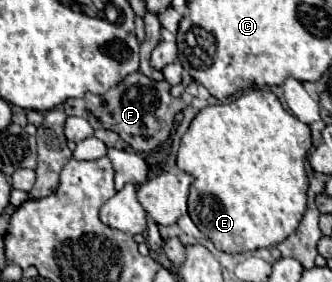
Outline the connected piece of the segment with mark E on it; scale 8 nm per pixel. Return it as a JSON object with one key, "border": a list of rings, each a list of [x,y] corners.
{"border":[[[253,88],[247,94],[239,96],[237,100],[229,102],[229,104],[217,104],[217,106],[203,108],[195,116],[195,120],[191,122],[189,130],[183,134],[181,146],[179,146],[179,152],[177,152],[177,166],[181,170],[185,170],[185,172],[195,176],[195,180],[191,184],[191,190],[189,190],[189,216],[191,216],[191,220],[215,244],[217,250],[223,250],[223,252],[229,252],[229,254],[253,252],[257,248],[269,248],[269,246],[275,246],[275,244],[283,242],[287,236],[291,236],[297,230],[303,214],[307,212],[307,188],[309,188],[309,180],[307,180],[303,164],[305,164],[309,148],[311,148],[311,130],[309,130],[309,126],[299,122],[299,118],[295,118],[293,114],[289,114],[281,106],[279,98],[269,88]]]}

